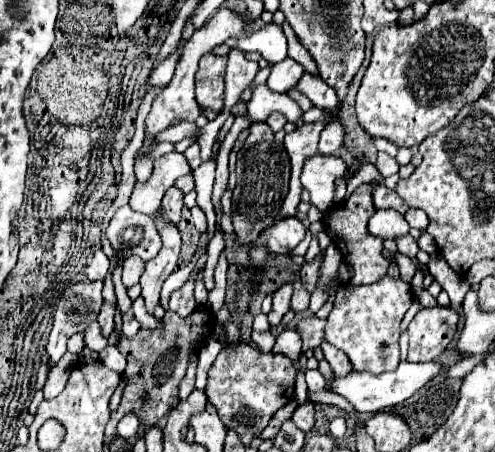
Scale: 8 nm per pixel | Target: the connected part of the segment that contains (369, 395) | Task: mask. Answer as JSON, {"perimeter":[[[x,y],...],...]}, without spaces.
{"perimeter":[[[401,362],[397,366],[397,370],[383,372],[379,376],[373,376],[369,372],[357,372],[357,370],[353,370],[349,376],[333,378],[331,382],[327,382],[325,376],[319,370],[307,370],[305,378],[307,378],[307,386],[309,386],[311,392],[323,390],[323,392],[339,394],[339,396],[347,398],[357,408],[357,412],[379,412],[383,408],[391,408],[391,406],[401,404],[403,400],[407,400],[415,390],[419,390],[421,386],[425,386],[437,372],[439,372],[439,364],[435,364],[435,362],[425,362],[425,364]]]}

